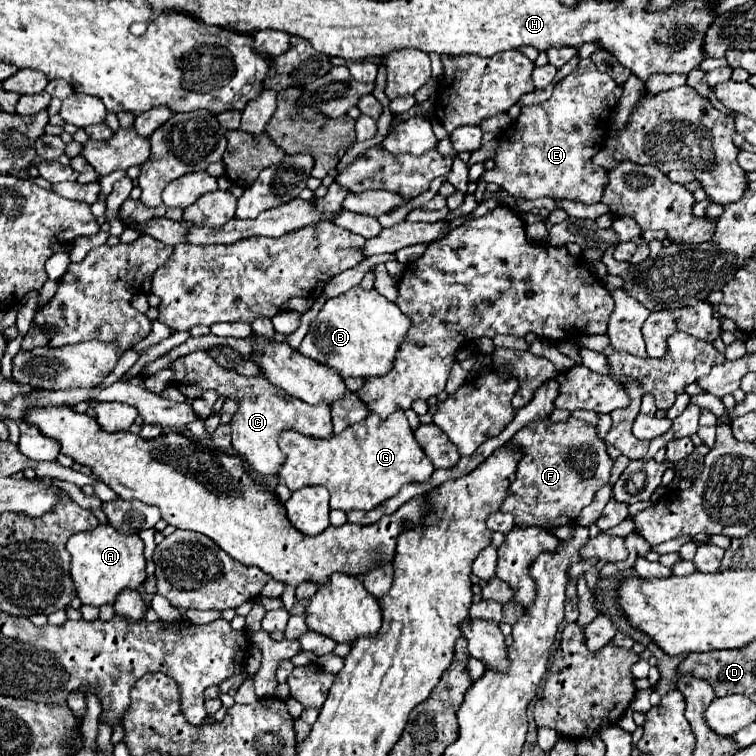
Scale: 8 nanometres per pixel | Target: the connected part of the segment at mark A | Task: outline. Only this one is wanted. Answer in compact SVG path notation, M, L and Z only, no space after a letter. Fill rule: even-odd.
M97 525L97 529L75 533L67 541L67 551L71 553L71 579L83 605L113 605L123 589L137 591L147 577L143 541L139 535L115 533L111 525Z

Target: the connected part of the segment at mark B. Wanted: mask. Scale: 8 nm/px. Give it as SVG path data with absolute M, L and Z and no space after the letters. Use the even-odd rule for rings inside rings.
M351 287L347 293L325 301L319 315L311 321L309 333L299 345L299 353L339 371L341 377L379 377L391 369L393 357L407 333L407 325L411 325L411 321L407 321L407 315L403 315L393 301L389 301L377 291L363 291L359 287Z

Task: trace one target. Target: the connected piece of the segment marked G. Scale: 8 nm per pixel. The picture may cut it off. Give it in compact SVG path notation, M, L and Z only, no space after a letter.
M395 411L387 419L379 419L377 415L371 413L367 419L355 425L349 425L343 433L331 435L329 439L315 439L315 437L307 437L289 429L279 435L279 447L285 453L285 463L281 465L277 473L279 479L291 491L297 491L299 487L305 487L305 485L323 485L331 493L331 509L343 509L343 511L351 511L351 509L371 511L381 501L397 495L397 491L403 485L427 481L431 473L435 471L435 467L431 465L423 449L419 449L419 443L415 441L413 429L409 427L403 411Z

